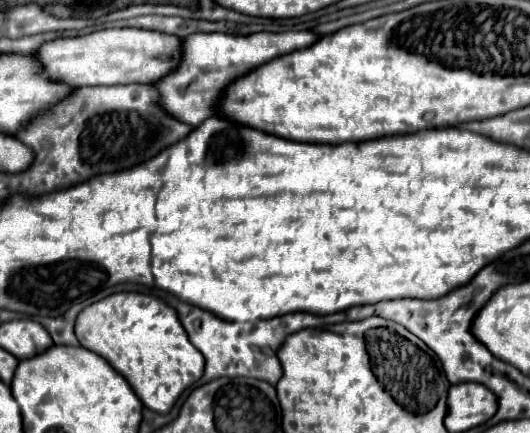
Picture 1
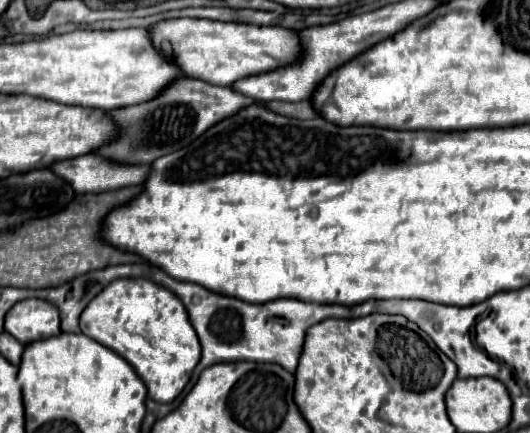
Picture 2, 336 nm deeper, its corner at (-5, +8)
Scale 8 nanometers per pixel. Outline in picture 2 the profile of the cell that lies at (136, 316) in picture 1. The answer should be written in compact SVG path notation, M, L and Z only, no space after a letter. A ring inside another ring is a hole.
M141 277L115 279L81 313L81 333L127 359L147 385L149 397L171 403L189 383L201 345L183 303L169 289Z

